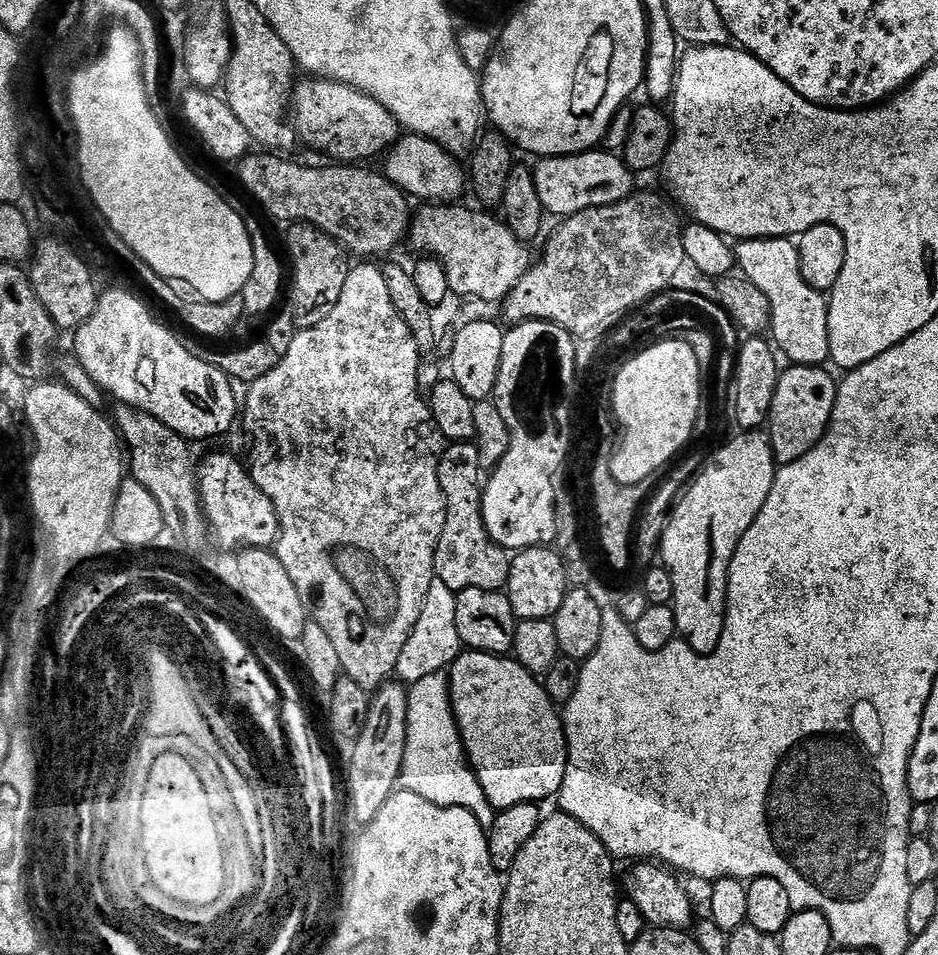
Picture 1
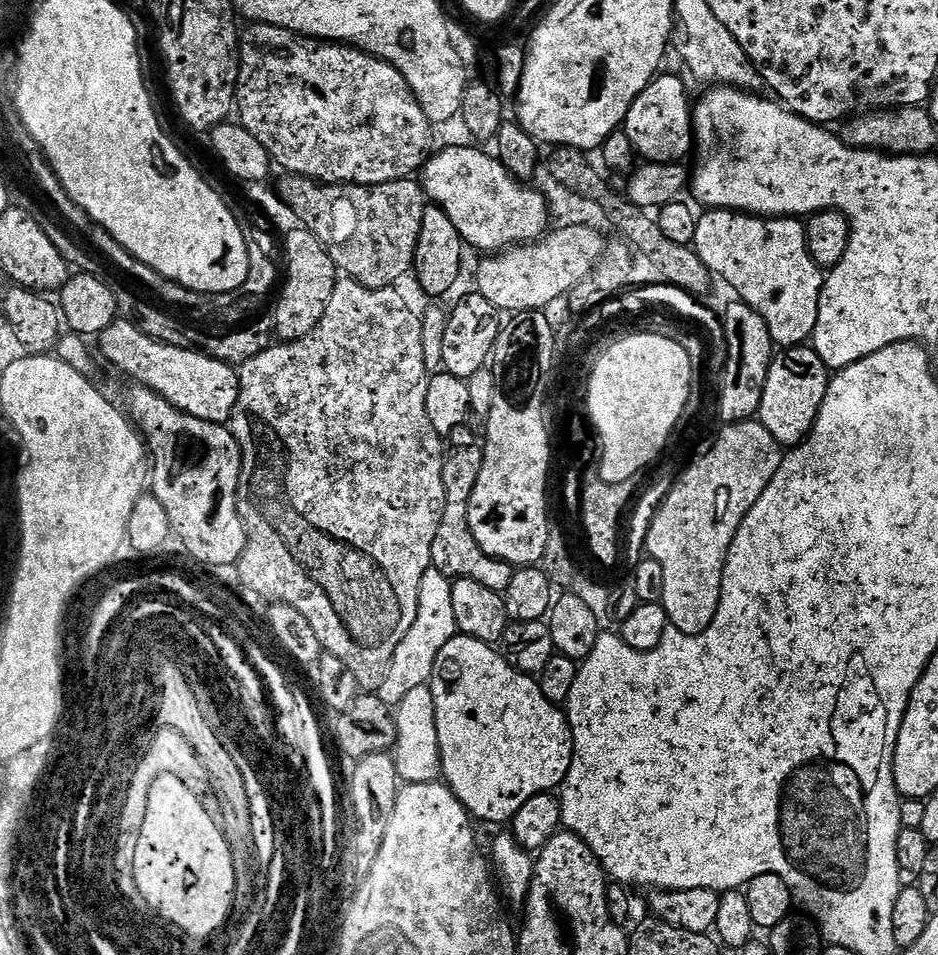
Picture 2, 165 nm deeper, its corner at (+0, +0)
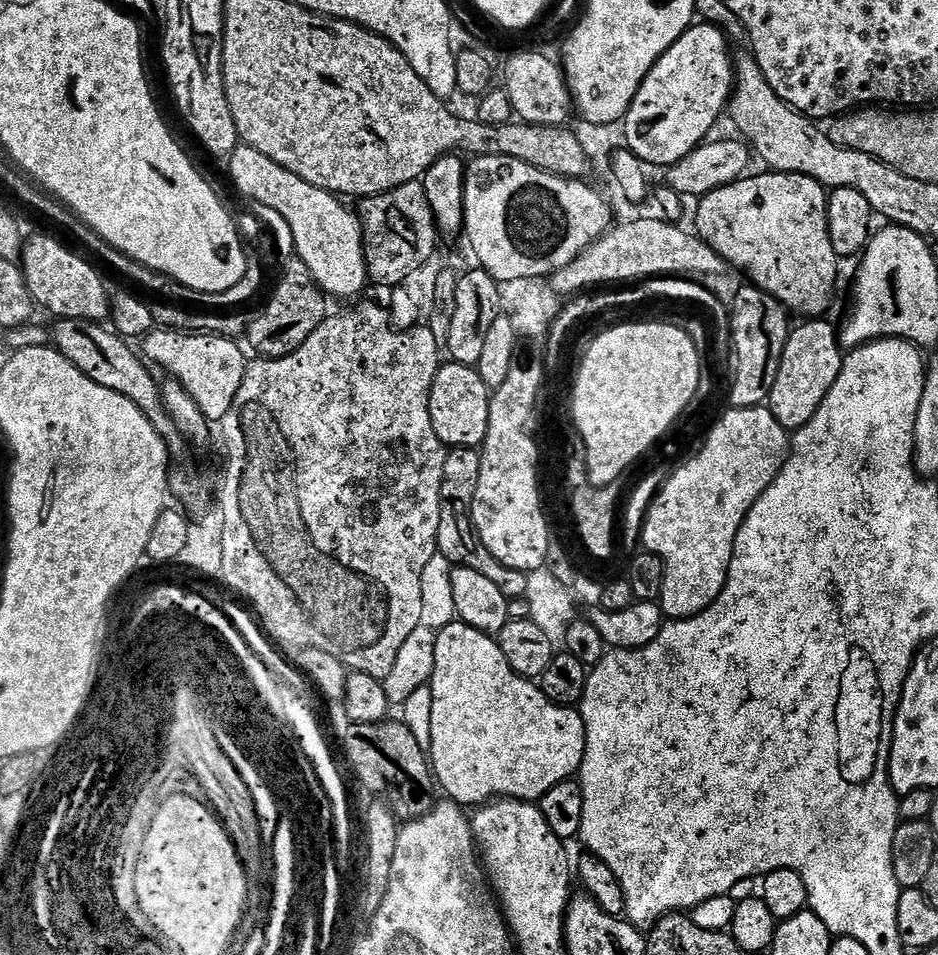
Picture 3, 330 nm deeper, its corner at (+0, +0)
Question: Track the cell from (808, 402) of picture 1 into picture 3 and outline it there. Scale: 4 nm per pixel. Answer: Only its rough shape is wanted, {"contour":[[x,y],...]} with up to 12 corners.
{"contour":[[837,325],[789,331],[766,401],[809,424],[844,365]]}

